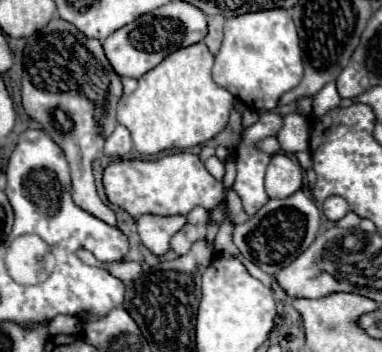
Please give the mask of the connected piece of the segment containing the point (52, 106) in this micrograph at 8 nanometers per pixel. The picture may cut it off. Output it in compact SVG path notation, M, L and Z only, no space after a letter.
M54 17L42 31L26 39L24 47L24 75L22 75L22 105L26 113L42 123L44 131L66 153L72 173L74 203L116 227L114 211L104 205L96 193L92 177L92 161L102 151L106 137L116 127L116 105L122 97L120 77L108 63L102 43L80 33L72 23Z

